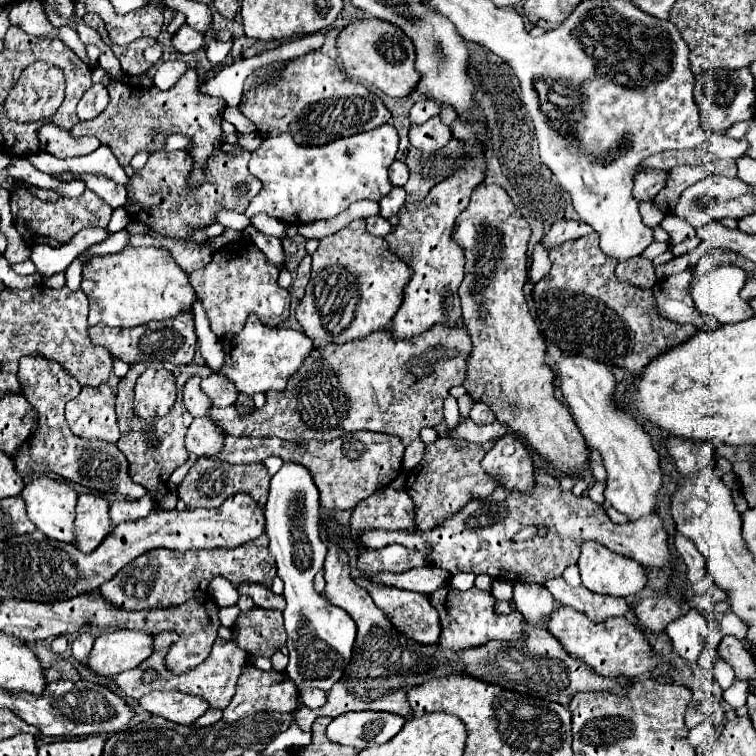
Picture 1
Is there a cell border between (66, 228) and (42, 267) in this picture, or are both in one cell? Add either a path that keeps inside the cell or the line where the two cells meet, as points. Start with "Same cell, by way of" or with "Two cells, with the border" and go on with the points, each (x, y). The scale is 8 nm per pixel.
Two cells, with the border (30, 246), (48, 243), (53, 247), (60, 247), (65, 245), (82, 228), (105, 228)

